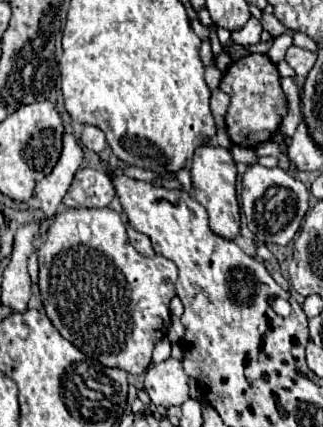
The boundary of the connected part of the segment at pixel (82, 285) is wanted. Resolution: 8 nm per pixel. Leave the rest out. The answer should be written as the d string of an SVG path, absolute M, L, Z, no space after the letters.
M67 209L59 213L37 255L41 301L53 327L79 351L105 367L119 367L131 375L145 373L151 365L155 343L167 335L171 325L169 301L175 297L175 263L157 255L151 259L139 255L127 239L127 229L119 213L111 209Z

